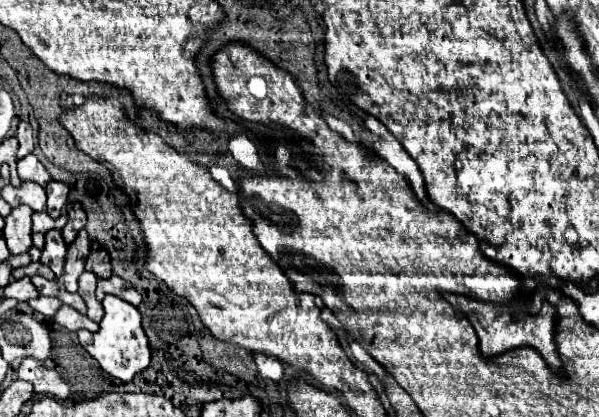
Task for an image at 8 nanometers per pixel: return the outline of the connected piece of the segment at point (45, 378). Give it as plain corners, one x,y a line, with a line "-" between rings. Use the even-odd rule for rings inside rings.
23,359
23,363
17,369
17,377
21,381
29,381
35,389
35,393
49,395
55,399
67,399
71,395
69,385
61,379
61,375
55,369
45,367
37,359

